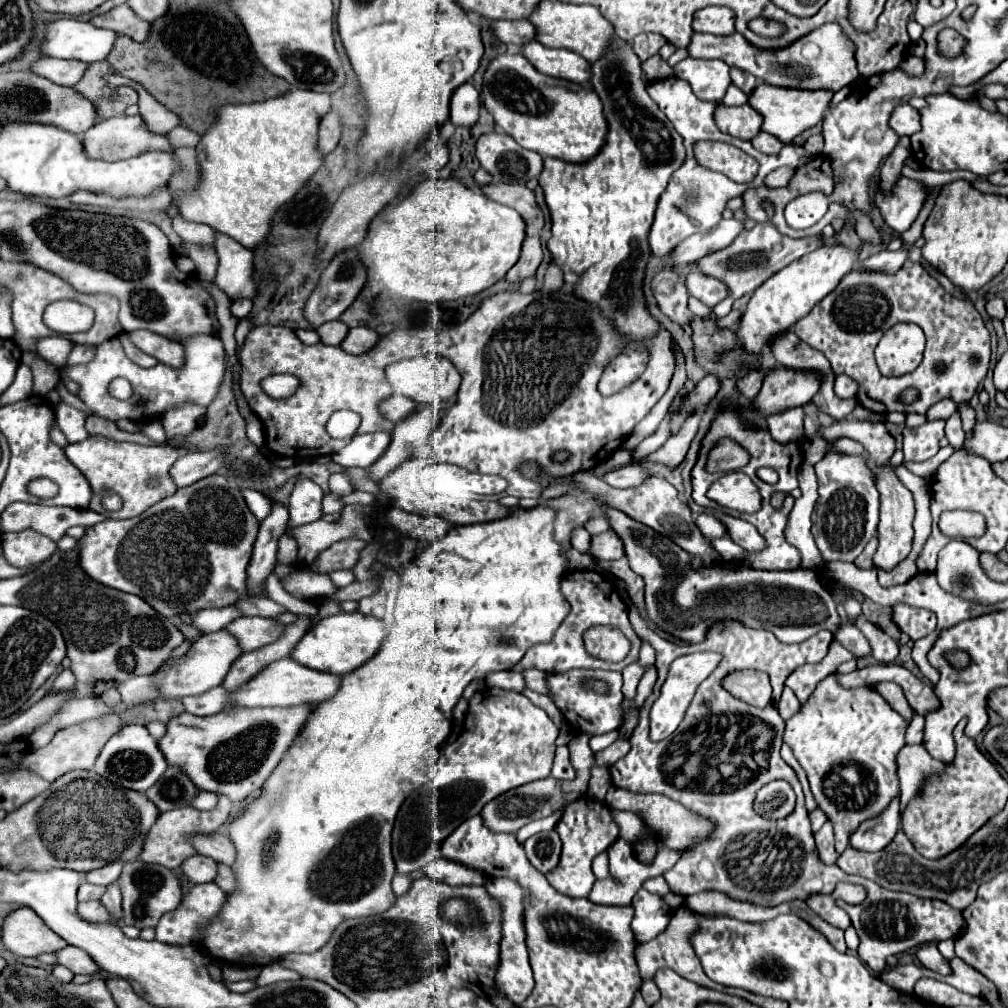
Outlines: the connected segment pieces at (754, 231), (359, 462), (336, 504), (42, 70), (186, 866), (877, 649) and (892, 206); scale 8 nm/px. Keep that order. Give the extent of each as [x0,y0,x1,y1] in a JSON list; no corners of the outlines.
[[696,223,824,318],[332,433,390,469],[322,495,344,515],[32,57,88,87],[180,855,216,883],[852,615,898,663],[876,177,924,233]]

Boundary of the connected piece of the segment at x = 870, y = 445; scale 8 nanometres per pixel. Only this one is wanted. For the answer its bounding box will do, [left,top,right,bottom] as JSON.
[822,405,896,465]

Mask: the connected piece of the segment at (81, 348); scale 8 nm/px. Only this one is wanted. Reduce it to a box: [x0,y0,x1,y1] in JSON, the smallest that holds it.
[68,345,94,367]

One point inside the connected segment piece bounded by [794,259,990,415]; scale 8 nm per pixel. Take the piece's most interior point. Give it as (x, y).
(845, 327)

